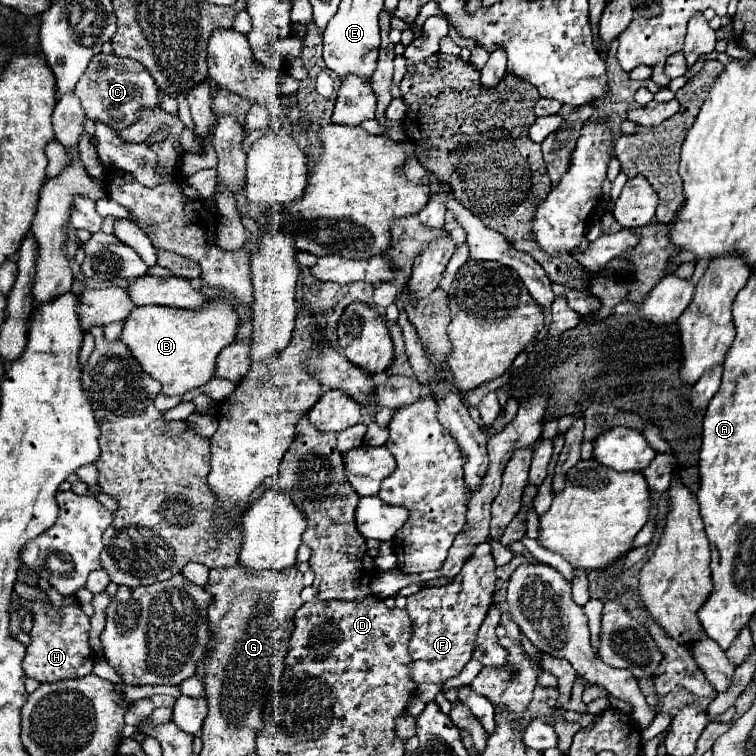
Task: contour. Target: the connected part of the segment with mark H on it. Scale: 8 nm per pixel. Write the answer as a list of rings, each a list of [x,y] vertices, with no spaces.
[[[74,595],[64,597],[64,607],[54,609],[50,603],[34,603],[34,625],[30,631],[30,645],[26,647],[26,657],[22,661],[24,673],[40,683],[54,683],[62,679],[78,679],[92,673],[94,657],[88,651],[88,631],[90,619],[82,613]]]

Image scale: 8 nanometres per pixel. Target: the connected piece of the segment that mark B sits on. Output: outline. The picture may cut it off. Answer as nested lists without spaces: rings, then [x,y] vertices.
[[[220,299],[206,303],[200,311],[186,311],[174,307],[134,307],[126,317],[120,341],[130,349],[138,365],[156,381],[162,383],[166,397],[182,397],[184,393],[206,385],[216,367],[218,353],[230,345],[238,331],[238,315],[232,303]]]

